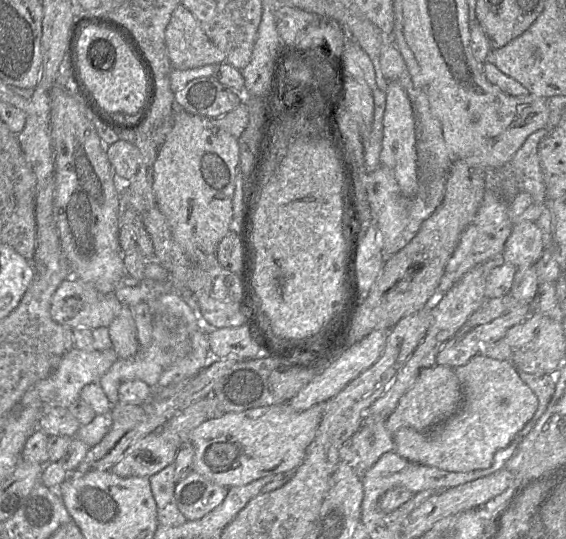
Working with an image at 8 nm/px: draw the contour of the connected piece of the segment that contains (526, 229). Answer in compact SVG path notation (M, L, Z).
M537 222L514 224L502 251L503 261L518 268L534 265L543 252L543 234Z

